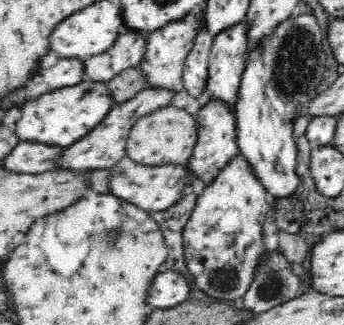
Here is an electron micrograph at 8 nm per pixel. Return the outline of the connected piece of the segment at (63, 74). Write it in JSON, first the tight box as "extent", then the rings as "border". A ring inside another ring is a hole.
{"extent":[33,58,86,88],"border":[[[63,58],[51,70],[41,70],[41,74],[33,76],[35,83],[41,83],[41,80],[45,80],[45,82],[49,80],[55,88],[76,86],[86,81],[85,65],[79,58]]]}

